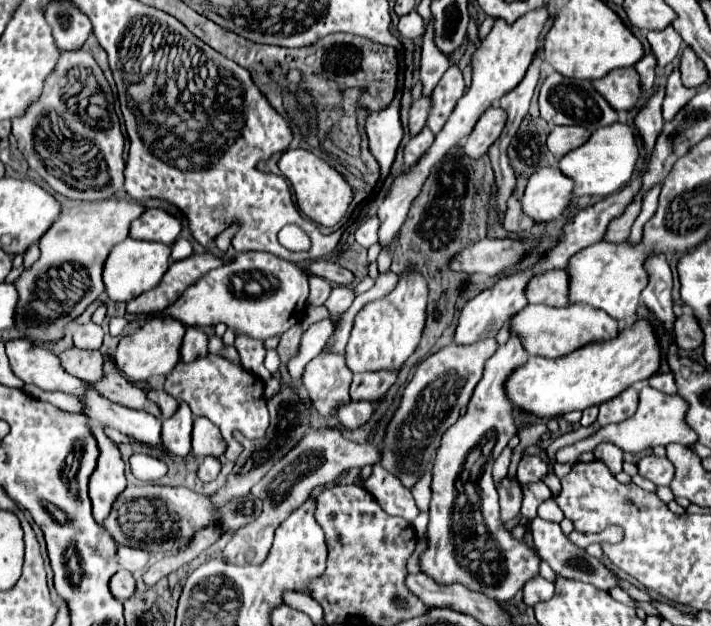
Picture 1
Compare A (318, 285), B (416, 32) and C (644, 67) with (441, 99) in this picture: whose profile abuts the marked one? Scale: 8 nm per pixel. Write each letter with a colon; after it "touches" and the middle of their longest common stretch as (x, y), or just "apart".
A: apart
B: apart
C: apart

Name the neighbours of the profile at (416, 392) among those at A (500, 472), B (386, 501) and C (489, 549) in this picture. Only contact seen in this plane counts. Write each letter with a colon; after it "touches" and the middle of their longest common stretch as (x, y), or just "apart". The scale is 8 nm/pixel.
A: apart
B: touches (394, 475)
C: touches (481, 376)

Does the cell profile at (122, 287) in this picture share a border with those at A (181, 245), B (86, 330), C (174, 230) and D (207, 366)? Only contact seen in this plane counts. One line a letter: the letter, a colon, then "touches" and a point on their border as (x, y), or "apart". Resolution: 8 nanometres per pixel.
A: touches (171, 253)
B: apart
C: touches (149, 241)
D: apart

